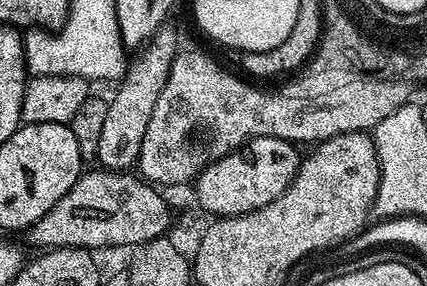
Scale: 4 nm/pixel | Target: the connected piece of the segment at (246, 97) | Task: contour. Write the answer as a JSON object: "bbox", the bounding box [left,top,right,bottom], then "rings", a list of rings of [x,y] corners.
{"bbox":[136,48,411,186],"rings":[[[182,48],[170,65],[166,83],[151,112],[136,168],[141,168],[140,176],[154,186],[188,186],[213,161],[226,157],[252,137],[274,137],[294,143],[326,141],[335,135],[371,131],[380,121],[387,119],[391,111],[410,104],[411,97],[404,80],[382,79],[377,75],[361,75],[355,80],[358,81],[342,80],[337,83],[342,85],[317,91],[314,97],[288,97],[285,93],[268,93],[265,89],[256,89],[255,86],[248,85],[253,84],[248,80],[240,81],[235,74],[228,73],[215,58],[208,57],[197,49]]]}

